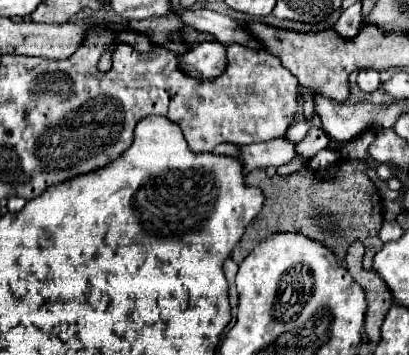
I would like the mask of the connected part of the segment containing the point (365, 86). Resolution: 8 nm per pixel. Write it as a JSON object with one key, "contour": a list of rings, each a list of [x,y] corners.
{"contour":[[[363,69],[359,71],[357,75],[357,85],[363,93],[373,93],[379,89],[381,85],[381,79],[379,79],[379,73],[375,69]]]}

